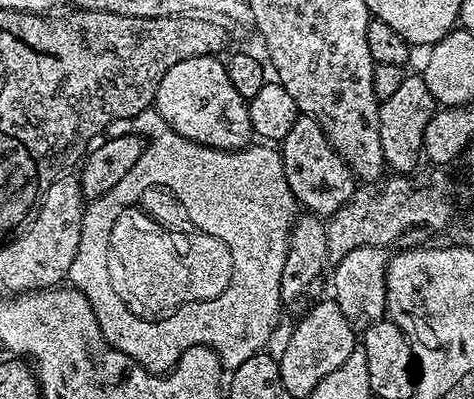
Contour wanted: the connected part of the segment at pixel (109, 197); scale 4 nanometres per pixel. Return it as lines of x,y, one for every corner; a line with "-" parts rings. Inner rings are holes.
154,117
152,121
143,129
147,145
143,156
135,160
135,168
131,168
131,172
127,172
127,176
123,176
111,192
92,199
86,205
79,232
79,252
75,252
75,260
71,260
67,282
72,289
81,290
83,296
87,296
91,312
95,312
95,320
112,346
137,359
151,373
168,374
181,358
180,354
169,352
163,354
163,362
156,362
153,352
157,350
157,342
161,350
163,330
173,321
159,326
134,321
130,309
111,293
109,274
105,274
105,242
109,240
113,214
117,214
118,207
129,199
136,198
144,186
167,184
180,195
192,219
196,219
202,227
221,234
221,238
233,246
233,258
237,258
237,278
233,278
232,289
217,302
187,310
187,314
197,314
197,310
205,312
207,320
211,320
207,328
221,326
219,334
225,330
235,334
239,328
235,342
239,354
227,354
228,369
232,371
252,354
262,353
277,330
277,321
283,315
279,280
283,280
283,260
287,260
289,235
299,206
287,184
280,149
269,144
250,144
242,150
220,150
179,136
162,118

